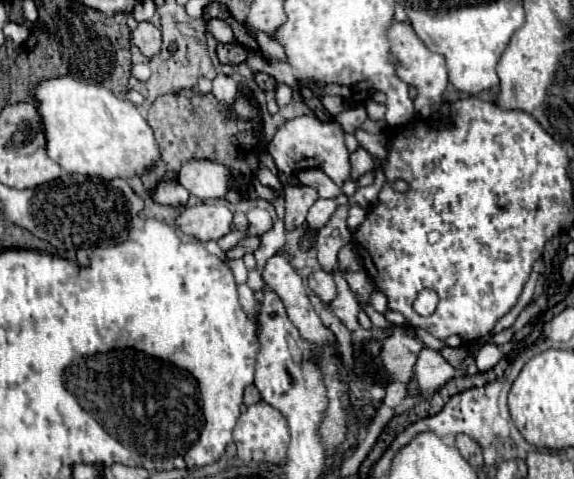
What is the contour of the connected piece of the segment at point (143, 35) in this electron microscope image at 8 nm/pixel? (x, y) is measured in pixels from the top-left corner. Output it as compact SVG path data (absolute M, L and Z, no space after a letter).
M139 22L131 32L131 44L135 44L147 58L151 58L161 50L161 32L151 22Z

